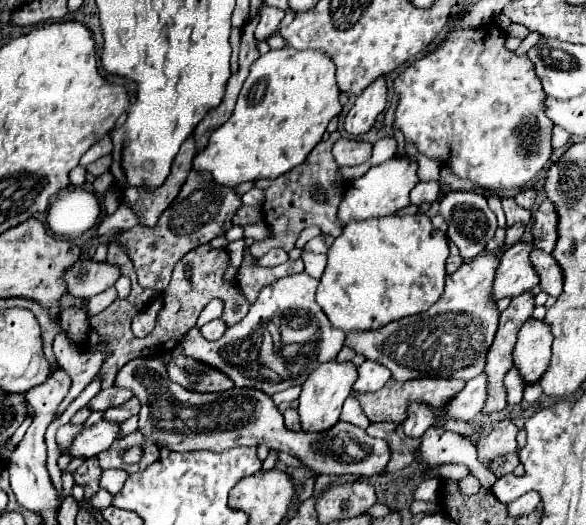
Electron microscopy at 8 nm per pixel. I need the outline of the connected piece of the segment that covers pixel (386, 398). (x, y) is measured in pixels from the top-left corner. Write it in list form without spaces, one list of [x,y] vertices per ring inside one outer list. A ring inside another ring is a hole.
[[[422,378],[422,380],[410,380],[410,382],[388,380],[388,384],[376,392],[354,392],[354,396],[362,404],[362,410],[370,418],[370,422],[404,424],[408,418],[410,402],[422,402],[432,408],[444,408],[464,388],[464,384],[466,384],[464,380],[454,380],[454,378]]]

